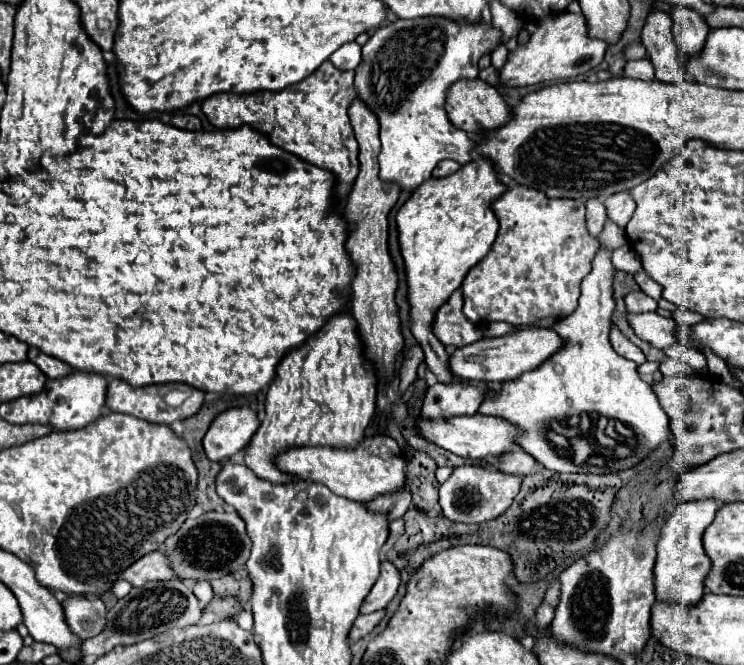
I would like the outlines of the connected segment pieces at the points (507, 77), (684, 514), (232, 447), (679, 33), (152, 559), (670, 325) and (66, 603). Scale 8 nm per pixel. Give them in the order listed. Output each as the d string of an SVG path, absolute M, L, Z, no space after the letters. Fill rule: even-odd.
M564 11L552 17L544 17L544 21L528 23L526 29L530 31L530 43L522 47L518 45L516 51L508 55L506 65L500 69L500 81L508 87L536 85L542 81L570 79L588 73L604 59L608 49L606 41L588 35L588 21L582 13Z
M682 501L672 515L664 521L660 529L660 539L656 543L656 563L654 563L654 587L656 601L680 603L692 607L702 601L706 587L704 579L712 567L710 557L702 547L702 533L712 523L718 511L716 501Z
M238 407L220 413L212 421L204 437L204 451L208 459L220 463L232 457L234 453L242 451L250 443L258 427L260 427L258 415L250 407Z
M676 7L674 13L672 13L672 21L674 21L674 25L672 25L674 38L672 34L672 39L674 39L674 43L676 43L678 55L681 51L686 53L686 55L690 55L690 53L696 55L696 53L700 53L700 51L704 49L704 45L706 45L706 37L708 37L708 33L710 33L710 27L708 27L708 23L704 21L704 17L700 17L700 15L698 15L696 11L692 11L692 9Z
M152 551L144 557L140 557L136 563L132 563L128 569L124 569L120 573L122 579L126 579L132 587L144 585L148 581L164 581L164 579L172 579L174 573L164 557L162 551Z
M630 313L628 321L636 331L636 335L656 349L666 349L674 343L682 343L680 327L674 319L662 317L658 313L640 313L640 315Z
M70 595L62 601L62 607L66 623L76 637L88 639L100 633L100 629L104 629L106 607L100 597L90 599L88 595Z

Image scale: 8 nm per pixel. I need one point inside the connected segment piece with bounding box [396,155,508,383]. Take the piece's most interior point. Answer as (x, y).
(447, 226)

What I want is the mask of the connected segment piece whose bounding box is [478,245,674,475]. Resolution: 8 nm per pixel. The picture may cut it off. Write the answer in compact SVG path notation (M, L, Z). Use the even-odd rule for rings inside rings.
M600 245L592 259L590 273L580 283L580 299L576 311L572 313L572 317L560 319L552 325L552 329L556 329L556 333L560 333L560 337L564 337L568 345L564 345L560 353L554 353L544 365L540 365L540 369L534 369L532 373L522 373L516 381L502 383L500 397L496 397L496 401L482 401L478 409L484 415L504 417L514 425L522 425L524 437L520 437L520 445L532 457L536 457L540 465L556 473L602 475L630 469L646 459L664 441L674 441L670 417L662 409L652 385L640 377L638 365L634 361L620 357L610 345L608 333L614 313L614 273L616 267L612 265L612 249ZM592 413L622 421L638 437L638 447L628 457L616 459L614 469L608 465L592 465L588 461L592 453L584 449L586 437L580 433L580 427L572 427L568 423L570 417Z

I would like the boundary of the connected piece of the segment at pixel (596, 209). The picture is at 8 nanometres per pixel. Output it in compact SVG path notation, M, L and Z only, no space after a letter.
M590 199L586 203L586 225L588 225L588 233L598 239L600 233L604 231L606 225L606 207L600 199Z

